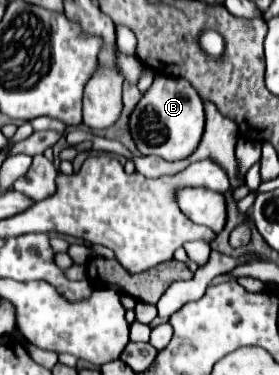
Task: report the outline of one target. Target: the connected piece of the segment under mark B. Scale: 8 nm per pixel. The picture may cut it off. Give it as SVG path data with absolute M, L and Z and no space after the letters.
M156 75L152 87L142 95L130 117L130 131L142 155L158 155L166 161L186 159L198 149L206 123L204 103L198 91L182 77Z

